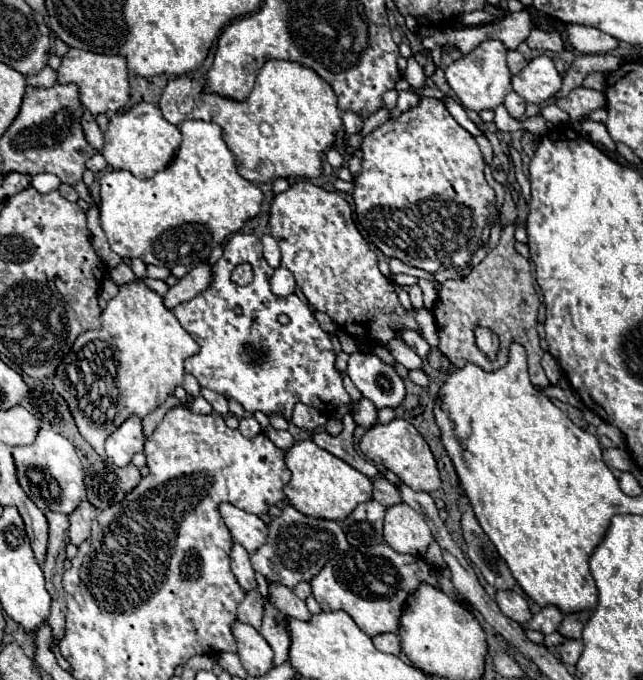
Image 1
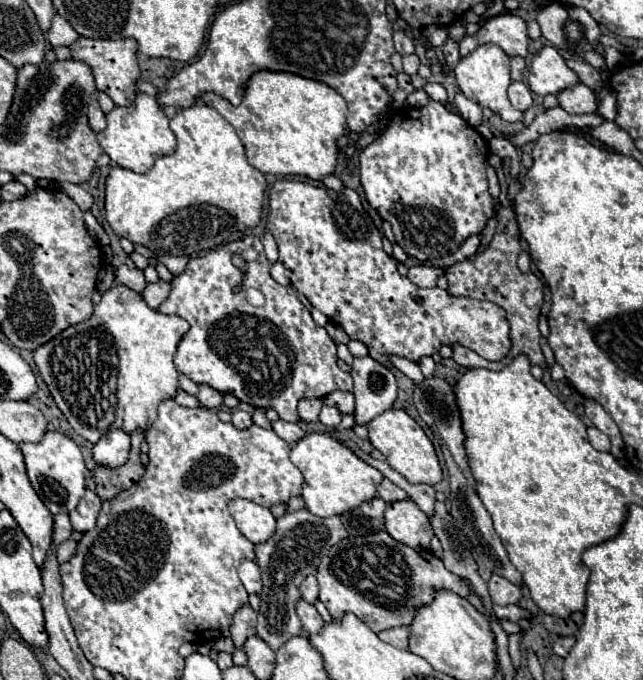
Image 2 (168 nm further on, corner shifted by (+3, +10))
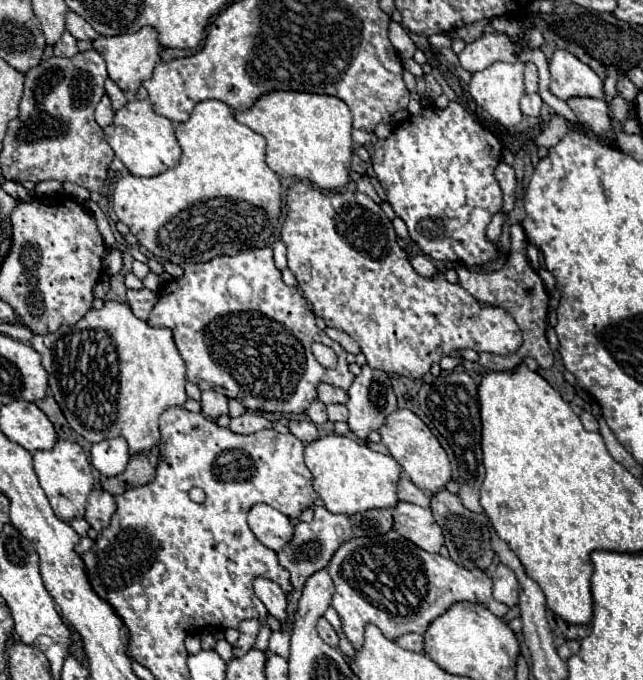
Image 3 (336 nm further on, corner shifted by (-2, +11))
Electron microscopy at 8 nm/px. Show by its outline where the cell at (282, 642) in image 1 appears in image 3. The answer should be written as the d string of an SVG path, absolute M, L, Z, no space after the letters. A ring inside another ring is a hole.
M313 508L313 520L311 522L297 522L293 526L293 538L291 542L277 552L279 564L289 572L291 580L291 592L287 592L287 620L281 622L281 630L273 630L269 638L269 652L279 654L283 658L289 656L289 636L295 620L295 608L299 604L299 596L303 592L303 584L311 574L325 568L333 556L333 552L351 538L351 524L349 518L343 514L331 514L327 508Z

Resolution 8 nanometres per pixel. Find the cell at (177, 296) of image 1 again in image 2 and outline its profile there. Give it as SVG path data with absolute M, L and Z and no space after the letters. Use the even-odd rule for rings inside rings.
M156 281L156 283L148 283L146 289L140 293L140 297L146 301L150 309L158 309L158 305L168 297L168 293L170 293L170 283Z

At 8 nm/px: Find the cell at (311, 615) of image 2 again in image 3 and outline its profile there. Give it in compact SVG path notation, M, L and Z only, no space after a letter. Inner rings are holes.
M319 618L319 620L317 620L317 632L319 632L319 636L323 638L323 642L327 642L327 644L333 646L333 648L337 648L339 638L337 638L335 630L331 628L331 624L329 624L325 618Z

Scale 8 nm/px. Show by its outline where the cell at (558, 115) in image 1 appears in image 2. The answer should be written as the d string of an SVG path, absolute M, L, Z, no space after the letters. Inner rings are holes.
M480 45L474 53L470 53L464 59L460 59L460 63L454 67L454 75L456 75L460 91L470 101L476 101L482 107L492 109L504 121L514 123L514 121L522 119L522 113L516 111L508 101L508 87L512 83L512 79L510 79L510 59L496 45Z

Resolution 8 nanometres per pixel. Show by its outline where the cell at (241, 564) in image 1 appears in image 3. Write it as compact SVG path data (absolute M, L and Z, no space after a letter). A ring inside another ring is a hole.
M257 576L253 582L253 590L257 594L257 598L265 604L265 608L269 610L269 614L273 614L277 620L285 620L285 592L279 588L279 584L275 584L273 580L267 580L263 576Z

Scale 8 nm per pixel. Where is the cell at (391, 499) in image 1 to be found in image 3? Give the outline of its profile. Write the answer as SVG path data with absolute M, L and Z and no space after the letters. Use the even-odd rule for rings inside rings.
M405 474L401 476L401 480L397 484L397 498L405 500L405 502L413 502L413 504L423 506L423 508L429 508L429 494L419 490Z

